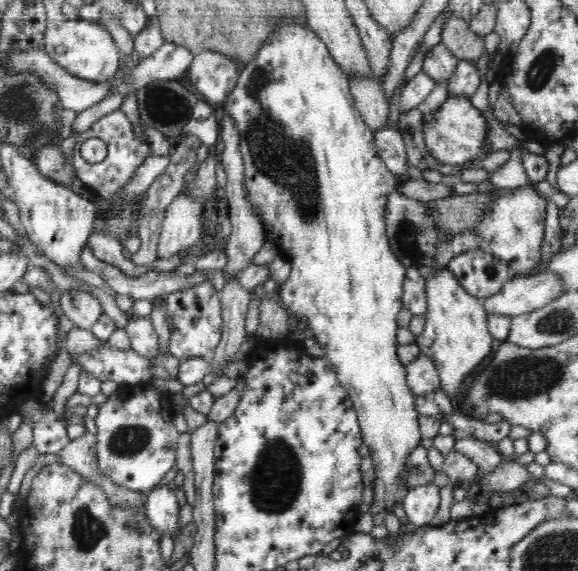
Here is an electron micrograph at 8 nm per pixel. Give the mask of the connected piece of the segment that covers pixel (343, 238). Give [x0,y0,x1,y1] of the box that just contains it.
[223,18,422,515]

